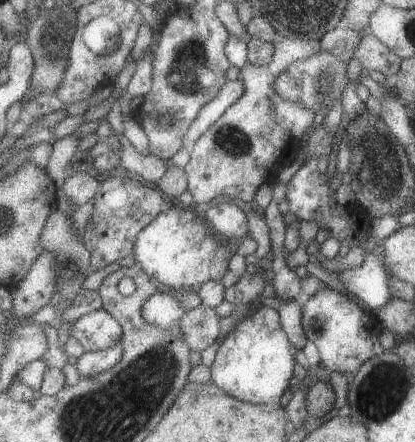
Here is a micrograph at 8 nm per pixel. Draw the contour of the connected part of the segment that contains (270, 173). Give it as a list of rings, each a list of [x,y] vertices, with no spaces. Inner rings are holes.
[[[279,35],[275,44],[275,56],[272,63],[267,66],[255,66],[250,61],[240,70],[240,79],[245,83],[245,92],[236,103],[233,103],[224,115],[212,127],[204,132],[204,135],[195,142],[195,148],[188,165],[185,167],[189,177],[189,191],[196,203],[207,203],[214,197],[223,195],[230,198],[238,198],[243,202],[255,203],[258,189],[267,184],[278,182],[280,172],[287,163],[292,163],[294,159],[300,157],[298,143],[306,129],[312,127],[314,123],[314,110],[305,108],[303,105],[289,102],[280,97],[275,83],[280,75],[297,61],[302,61],[322,50],[321,40],[317,39],[290,39],[284,35]],[[264,127],[271,128],[270,135],[262,137]]]

